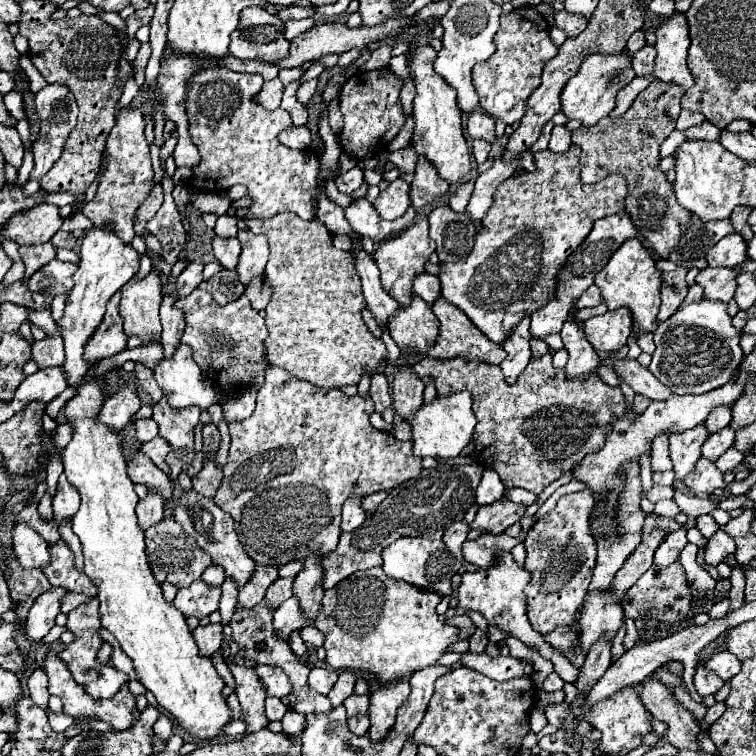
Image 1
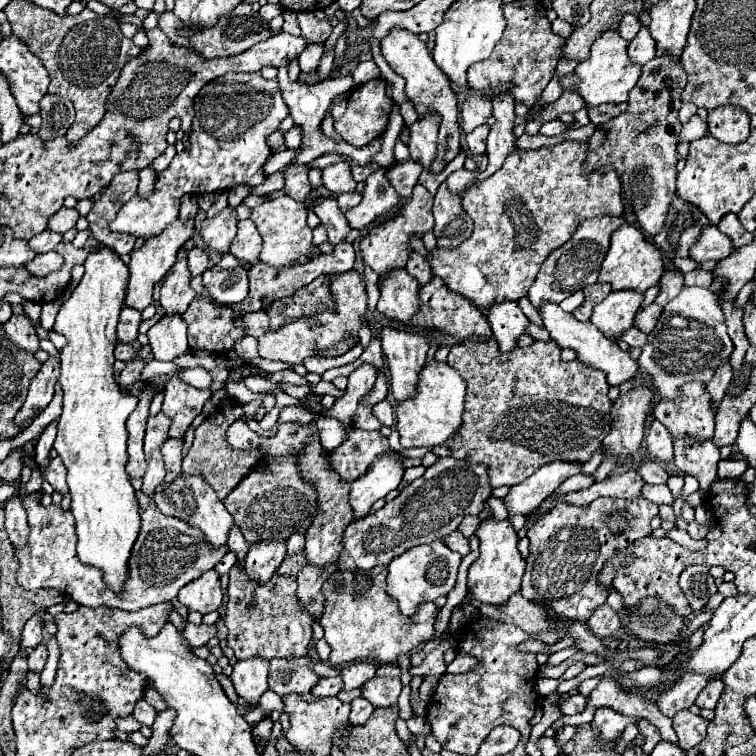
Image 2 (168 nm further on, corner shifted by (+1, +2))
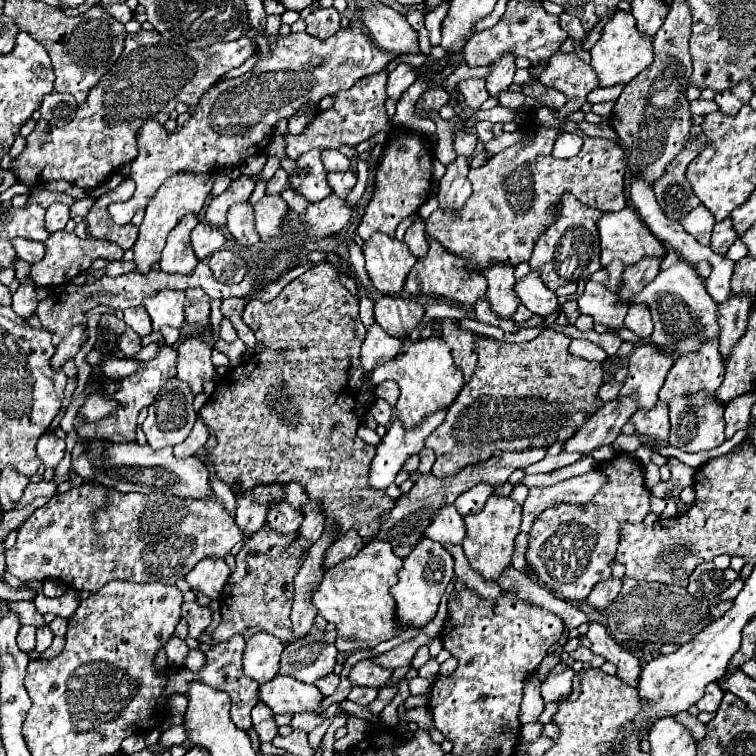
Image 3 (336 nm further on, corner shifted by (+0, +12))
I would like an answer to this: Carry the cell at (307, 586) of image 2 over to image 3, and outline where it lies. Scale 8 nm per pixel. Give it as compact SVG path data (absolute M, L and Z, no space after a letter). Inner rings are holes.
M346 532L346 536L340 536L328 550L326 550L326 558L324 558L324 566L326 570L334 564L338 564L344 558L356 556L364 546L364 538L358 536L358 532Z

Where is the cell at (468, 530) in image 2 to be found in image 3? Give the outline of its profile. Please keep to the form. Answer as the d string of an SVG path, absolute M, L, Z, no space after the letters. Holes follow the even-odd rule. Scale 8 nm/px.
M480 482L480 484L468 488L466 494L458 496L456 502L454 502L454 506L456 506L456 510L458 510L462 516L466 516L466 514L470 514L470 512L478 512L478 510L484 506L484 502L488 500L488 496L490 496L492 492L494 492L494 488L492 488L490 484Z

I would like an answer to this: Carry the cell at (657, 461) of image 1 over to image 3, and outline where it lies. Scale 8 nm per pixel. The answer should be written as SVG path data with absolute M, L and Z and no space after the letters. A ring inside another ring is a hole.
M660 400L656 402L654 408L644 410L640 408L634 416L632 416L634 424L636 424L636 432L640 436L648 436L650 440L656 442L664 442L668 438L668 430L670 430L670 422L668 422L668 404L662 404Z

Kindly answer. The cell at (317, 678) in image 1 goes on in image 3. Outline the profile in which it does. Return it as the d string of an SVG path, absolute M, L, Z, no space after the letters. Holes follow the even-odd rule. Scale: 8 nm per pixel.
M328 674L326 678L320 678L320 680L316 680L316 686L318 686L318 690L324 694L324 698L326 696L330 696L334 690L336 690L336 686L340 684L340 678L336 676L336 674Z

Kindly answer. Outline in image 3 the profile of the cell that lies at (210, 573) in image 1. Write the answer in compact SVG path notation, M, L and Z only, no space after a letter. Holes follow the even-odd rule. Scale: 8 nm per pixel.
M232 486L232 492L236 496L236 524L246 532L246 538L250 538L256 530L260 530L266 522L268 504L260 504L256 496L248 490L238 490L238 486Z

